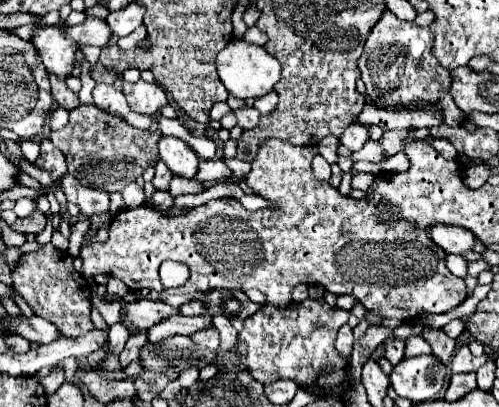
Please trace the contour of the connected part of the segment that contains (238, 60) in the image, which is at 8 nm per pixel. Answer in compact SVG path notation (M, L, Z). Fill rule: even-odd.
M232 39L216 57L216 65L218 65L218 75L222 79L222 83L226 85L228 93L240 99L258 99L266 93L270 93L276 85L276 81L280 81L280 63L268 55L268 51L260 45L252 45L246 43L244 39Z

